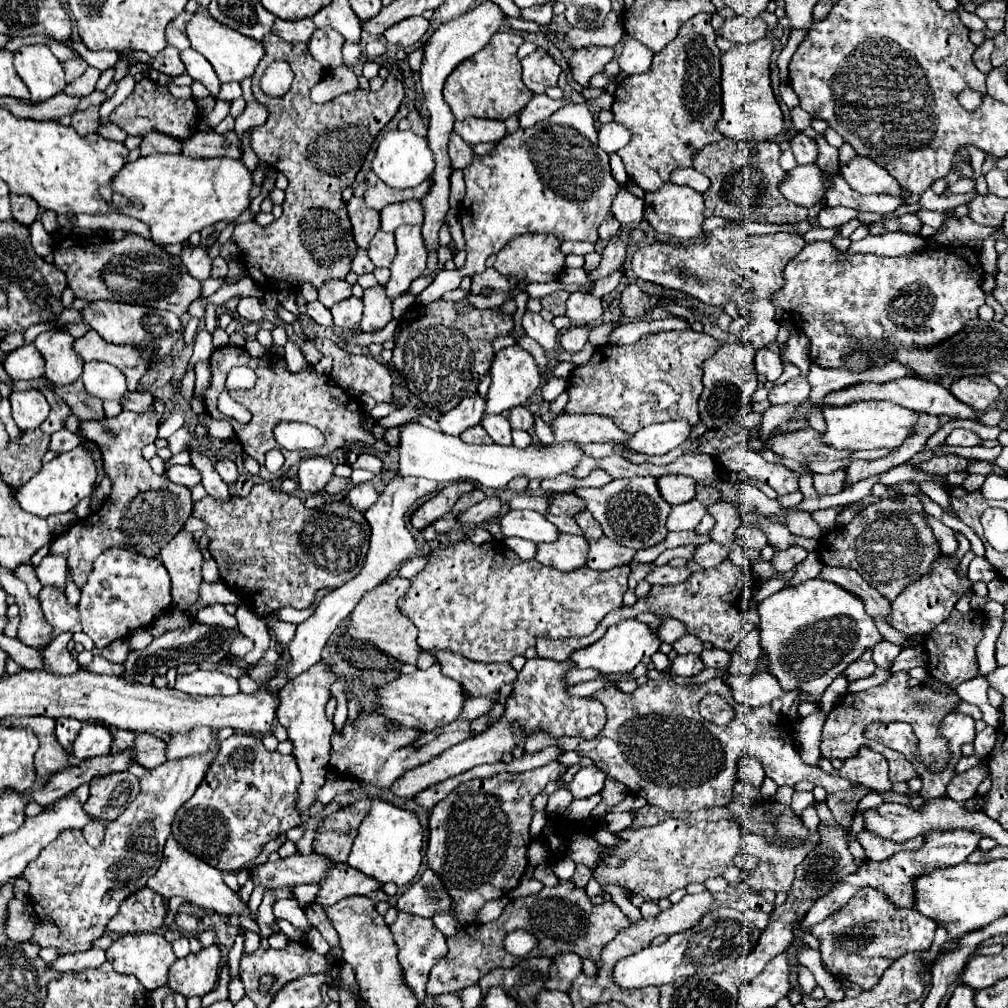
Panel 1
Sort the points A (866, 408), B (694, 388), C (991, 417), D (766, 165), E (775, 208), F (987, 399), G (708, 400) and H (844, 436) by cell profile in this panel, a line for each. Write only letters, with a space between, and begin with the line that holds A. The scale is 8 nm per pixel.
A H
B
C
D E
F
G

